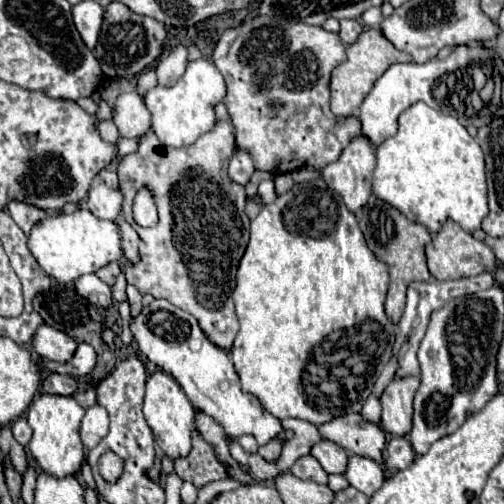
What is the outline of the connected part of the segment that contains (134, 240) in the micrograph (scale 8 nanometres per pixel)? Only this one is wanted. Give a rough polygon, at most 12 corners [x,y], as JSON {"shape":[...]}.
{"shape":[[123,216],[117,226],[121,232],[125,258],[137,260],[137,232]]}

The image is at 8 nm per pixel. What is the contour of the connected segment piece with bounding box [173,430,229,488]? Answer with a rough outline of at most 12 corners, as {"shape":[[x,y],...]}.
{"shape":[[193,432],[189,456],[175,458],[179,478],[203,488],[229,476],[215,448]]}

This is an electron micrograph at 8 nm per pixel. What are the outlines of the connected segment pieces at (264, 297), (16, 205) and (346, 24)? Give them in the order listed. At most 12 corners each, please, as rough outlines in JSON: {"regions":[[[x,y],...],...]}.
{"regions":[[[323,178],[251,220],[229,350],[279,420],[359,412],[387,264]],[[9,200],[7,210],[25,234],[37,220],[47,216],[45,210]],[[339,20],[339,36],[345,44],[353,44],[363,30],[359,20]]]}

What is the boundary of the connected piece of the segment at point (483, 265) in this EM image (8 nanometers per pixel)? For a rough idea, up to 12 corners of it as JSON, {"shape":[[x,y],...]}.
{"shape":[[445,220],[427,244],[437,280],[495,272],[495,254]]}

